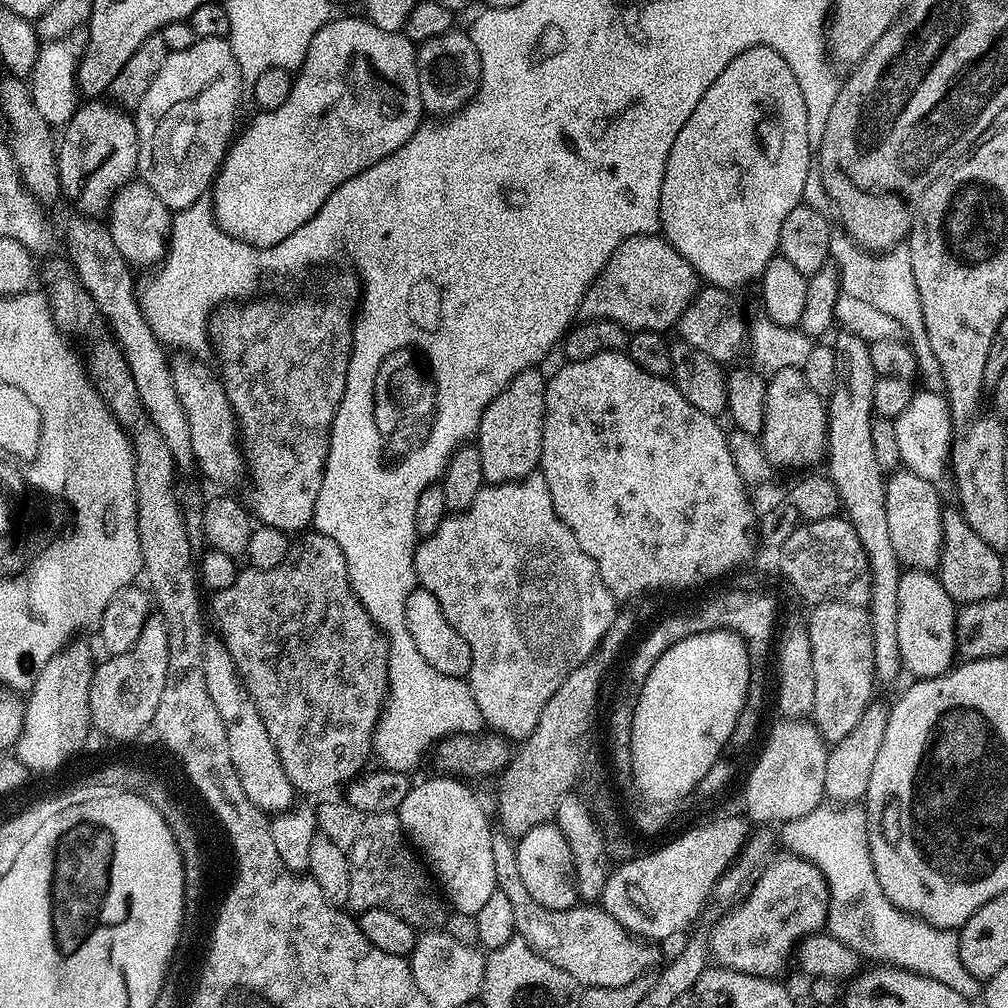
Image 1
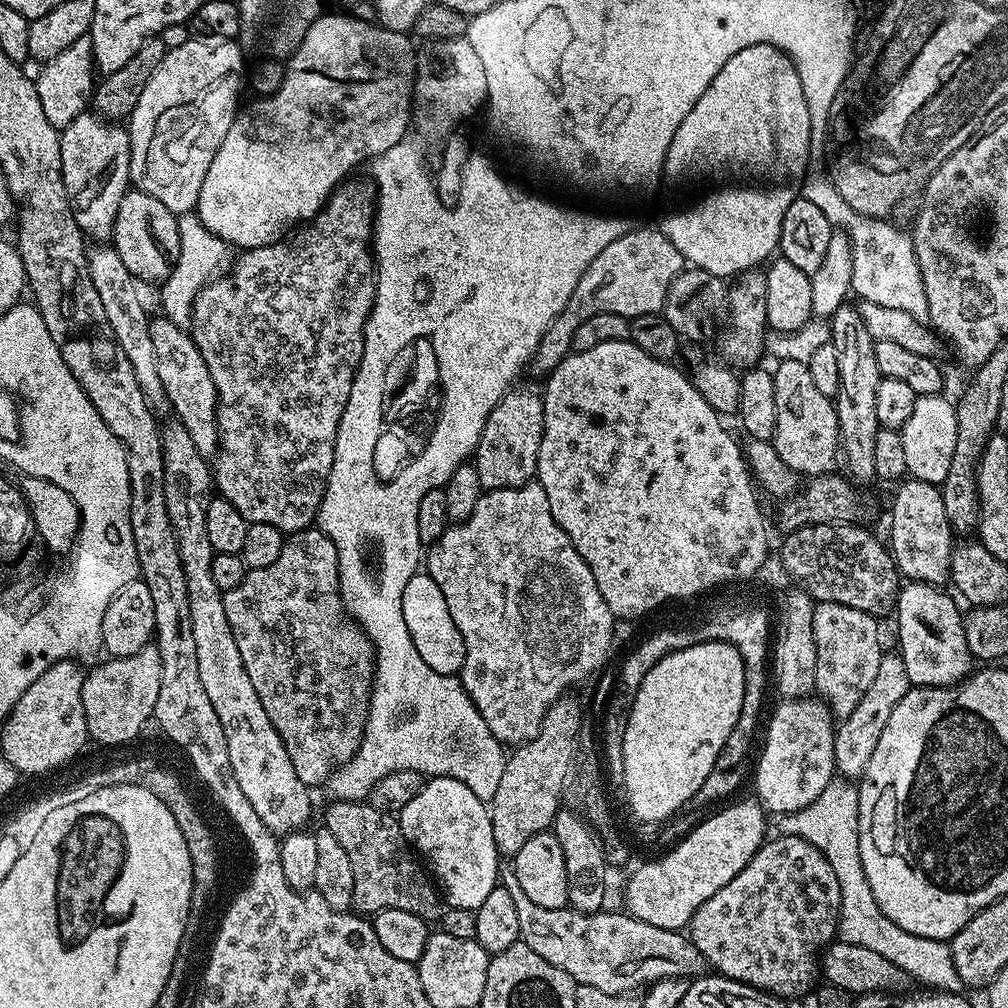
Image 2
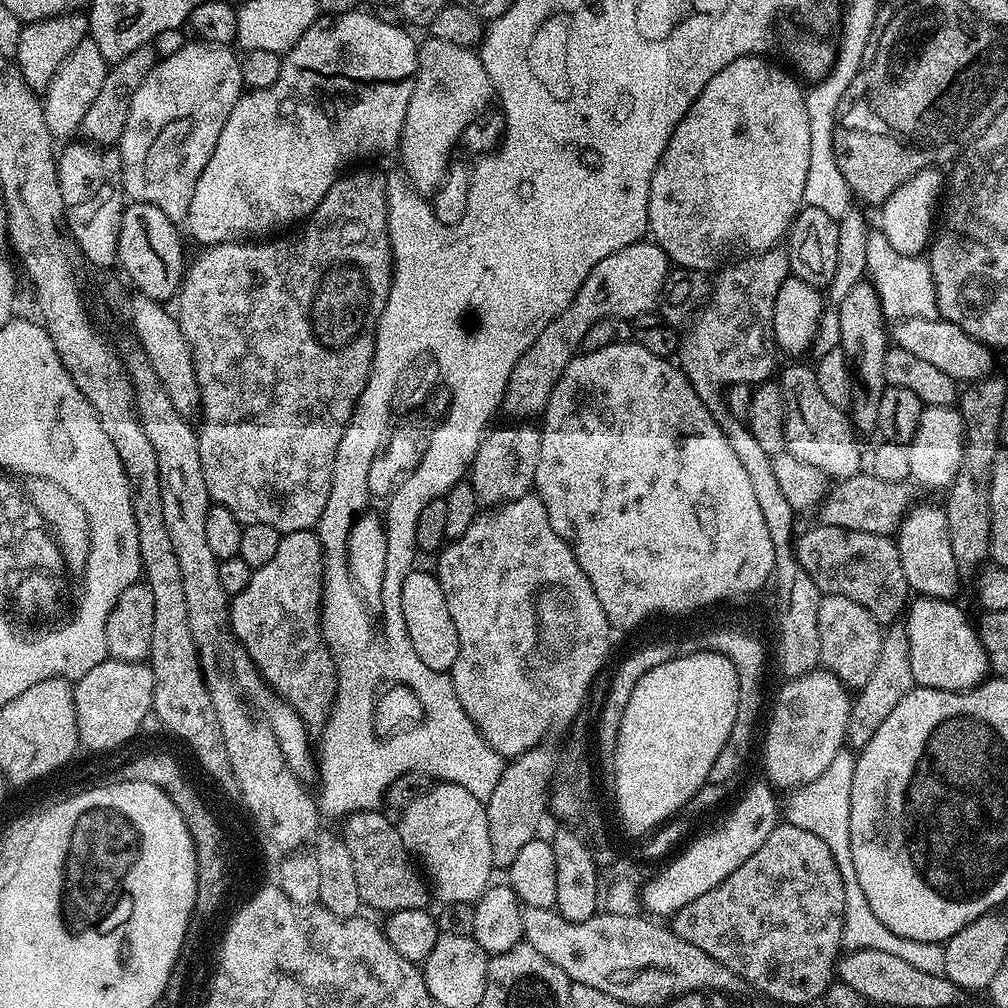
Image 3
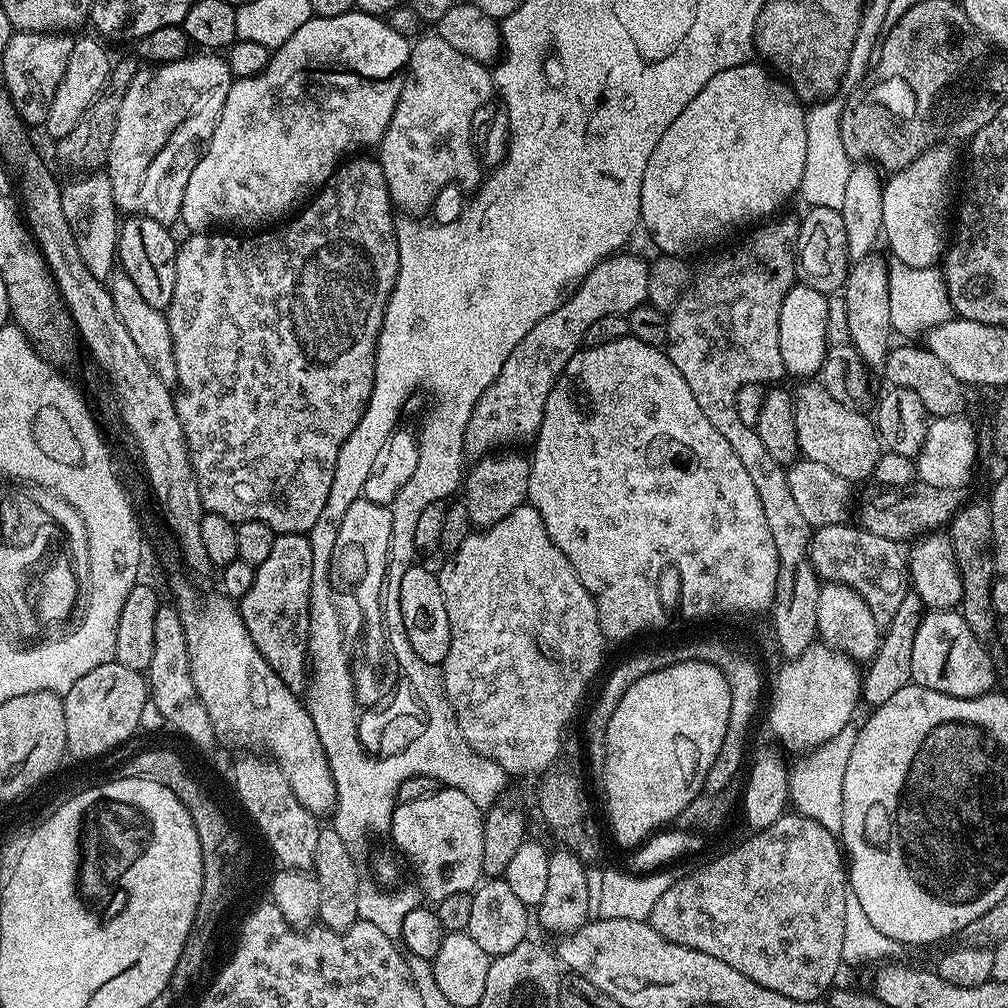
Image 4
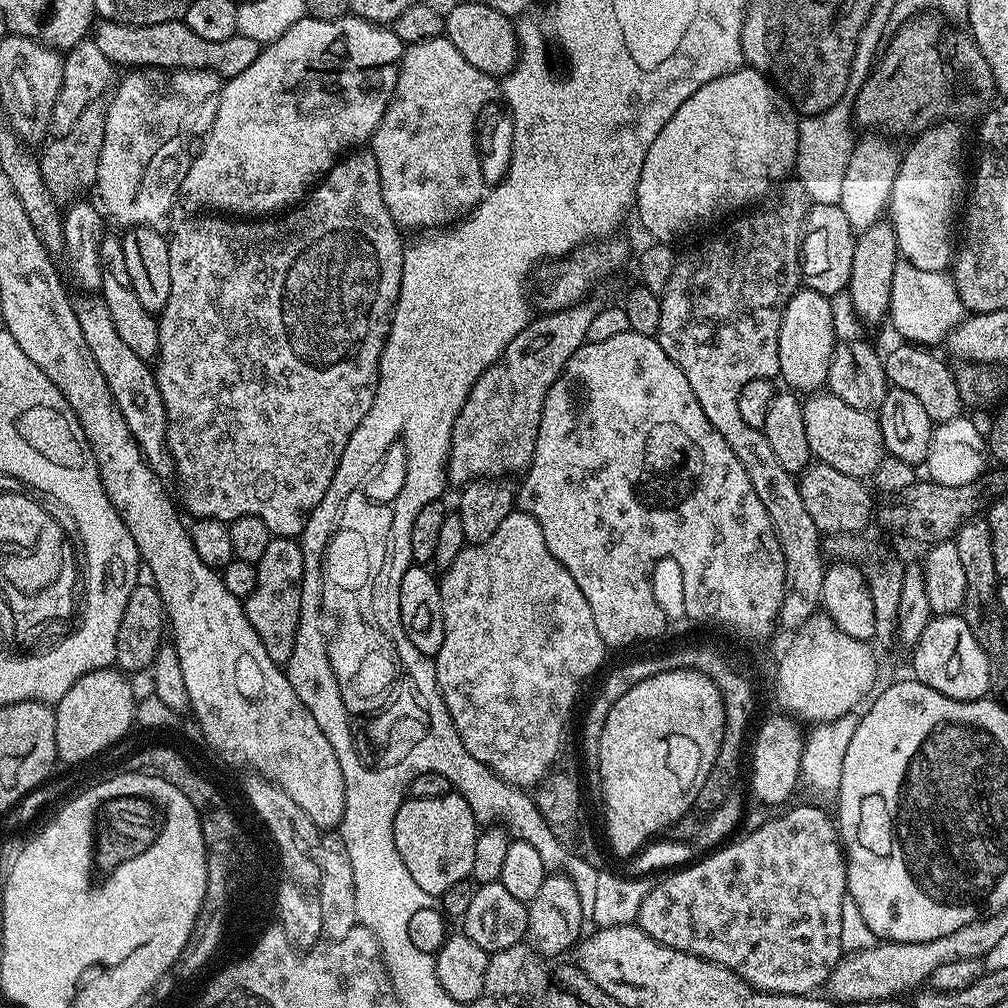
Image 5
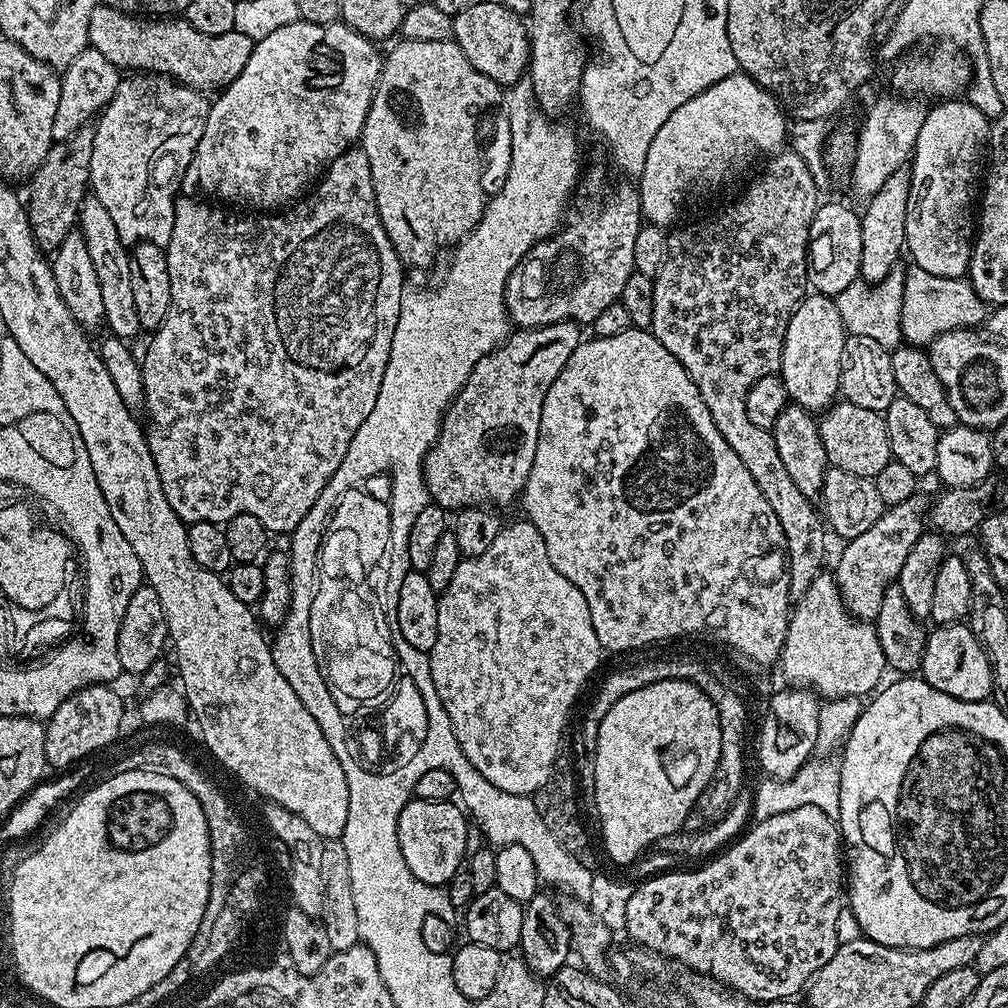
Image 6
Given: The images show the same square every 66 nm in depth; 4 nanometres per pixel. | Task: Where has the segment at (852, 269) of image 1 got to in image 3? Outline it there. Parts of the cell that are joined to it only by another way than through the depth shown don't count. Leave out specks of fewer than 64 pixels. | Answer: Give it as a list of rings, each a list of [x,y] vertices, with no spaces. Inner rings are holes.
[[[876,230],[866,242],[866,276],[880,299],[880,308],[889,321],[905,320],[911,316],[933,318],[937,315],[936,291],[930,266],[923,255],[903,256],[890,246],[884,233]]]

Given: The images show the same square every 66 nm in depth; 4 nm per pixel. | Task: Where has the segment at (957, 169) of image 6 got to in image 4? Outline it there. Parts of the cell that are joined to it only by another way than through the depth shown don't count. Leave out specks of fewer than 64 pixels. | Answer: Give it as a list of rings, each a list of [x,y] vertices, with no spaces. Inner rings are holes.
[[[936,142],[919,152],[905,168],[899,169],[892,181],[883,185],[882,234],[888,238],[888,248],[895,259],[906,266],[930,268],[941,263],[946,251],[944,240],[944,219],[948,216],[948,183],[952,180],[952,167],[956,156],[948,142]]]

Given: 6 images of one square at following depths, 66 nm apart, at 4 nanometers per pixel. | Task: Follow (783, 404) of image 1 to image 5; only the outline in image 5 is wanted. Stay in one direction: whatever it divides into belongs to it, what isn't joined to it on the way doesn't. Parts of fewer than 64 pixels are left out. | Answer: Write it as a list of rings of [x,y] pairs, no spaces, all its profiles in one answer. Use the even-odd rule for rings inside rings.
[[[831,394],[813,395],[803,401],[802,407],[806,440],[810,442],[813,457],[821,464],[834,466],[834,470],[842,470],[842,474],[871,477],[872,471],[883,462],[886,455],[879,419],[873,413],[846,406],[842,398]]]

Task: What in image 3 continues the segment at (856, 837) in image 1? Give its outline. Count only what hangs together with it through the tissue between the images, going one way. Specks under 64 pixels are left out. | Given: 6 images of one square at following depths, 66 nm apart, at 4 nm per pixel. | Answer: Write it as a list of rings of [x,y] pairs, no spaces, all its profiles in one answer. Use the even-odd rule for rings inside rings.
[[[841,750],[834,754],[834,760],[814,782],[787,793],[788,801],[783,801],[782,816],[785,821],[802,830],[810,830],[810,834],[818,834],[826,846],[830,846],[830,854],[834,854],[834,862],[842,874],[846,902],[844,903],[844,938],[845,949],[851,950],[883,950],[886,954],[895,954],[917,970],[926,970],[926,974],[941,975],[944,970],[943,943],[923,944],[910,938],[902,938],[890,930],[890,926],[882,926],[877,916],[870,910],[870,902],[866,902],[866,894],[862,894],[862,886],[858,886],[858,874],[854,874],[854,858],[850,850],[850,786],[854,782],[853,753]]]

